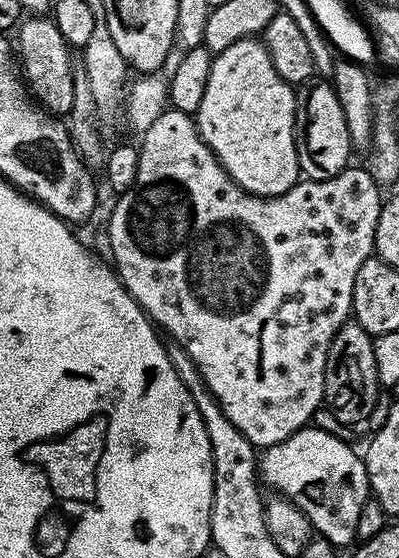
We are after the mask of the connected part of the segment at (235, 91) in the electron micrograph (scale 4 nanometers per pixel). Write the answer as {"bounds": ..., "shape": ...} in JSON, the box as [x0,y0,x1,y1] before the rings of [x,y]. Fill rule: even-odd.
{"bounds":[193,37,300,198],"shape":[[[254,37],[242,38],[237,44],[229,44],[225,52],[214,55],[205,97],[193,117],[203,142],[213,151],[228,176],[247,194],[272,198],[289,192],[289,188],[300,181],[299,157],[295,147],[295,96],[292,83],[277,76],[277,68],[273,68],[273,60],[262,41]]]}

